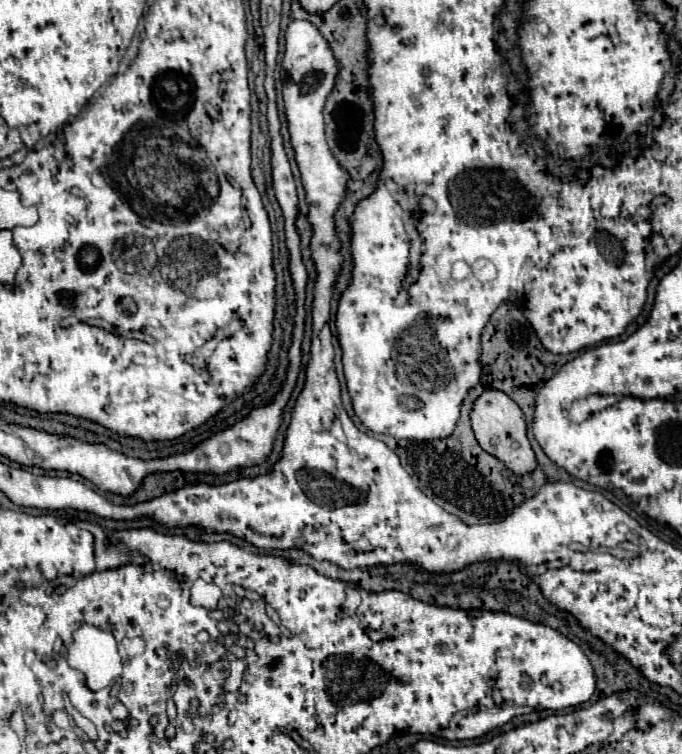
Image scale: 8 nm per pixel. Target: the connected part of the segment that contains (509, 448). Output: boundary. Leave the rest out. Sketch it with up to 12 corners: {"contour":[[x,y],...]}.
{"contour":[[490,388],[472,428],[488,454],[518,476],[536,456],[520,406]]}

